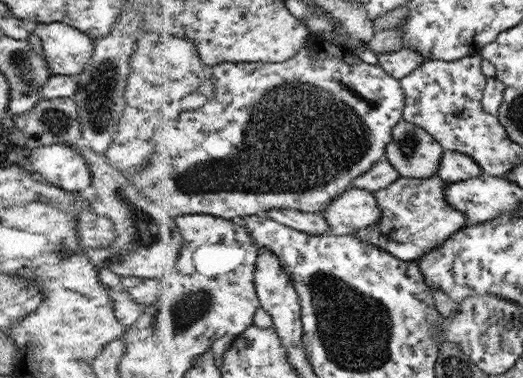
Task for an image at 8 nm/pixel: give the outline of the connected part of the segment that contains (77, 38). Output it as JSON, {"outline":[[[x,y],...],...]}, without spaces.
{"outline":[[[65,22],[29,25],[40,37],[50,75],[80,75],[93,55],[93,38]]]}

